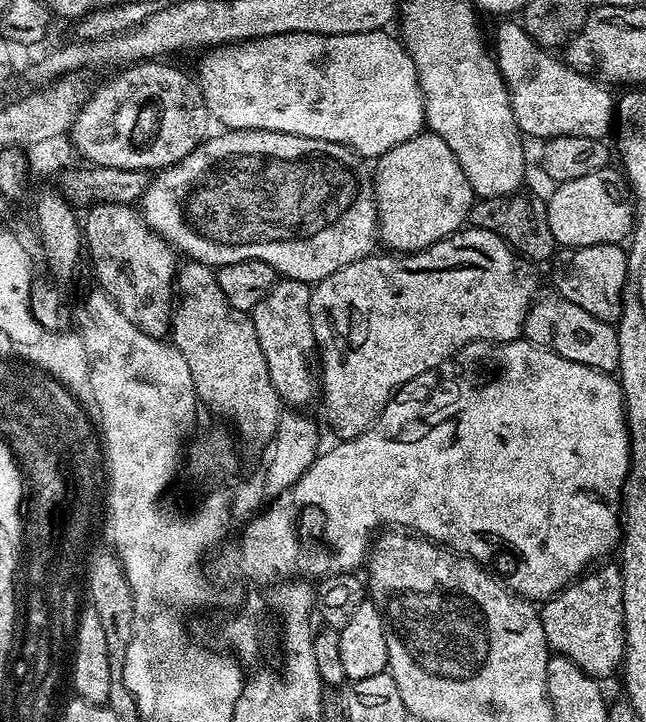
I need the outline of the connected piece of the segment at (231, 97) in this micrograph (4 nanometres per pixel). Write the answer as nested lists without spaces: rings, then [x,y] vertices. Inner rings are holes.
[[[381,30],[379,32],[355,32],[354,34],[344,32],[340,36],[324,36],[321,32],[283,32],[273,36],[257,36],[255,40],[209,47],[200,62],[200,76],[198,75],[200,93],[204,95],[209,117],[215,123],[217,120],[218,123],[224,124],[220,126],[228,130],[257,128],[271,132],[285,132],[302,138],[318,138],[326,142],[344,144],[365,158],[379,158],[382,154],[386,154],[386,150],[421,135],[426,128],[424,91],[420,89],[420,79],[416,73],[412,55],[408,53],[408,49],[404,47],[403,43],[397,37],[395,40],[390,33],[391,31]]]

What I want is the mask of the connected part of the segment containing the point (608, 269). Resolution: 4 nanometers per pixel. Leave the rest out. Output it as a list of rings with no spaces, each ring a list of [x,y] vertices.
[[[599,244],[598,246],[582,246],[563,253],[564,257],[556,264],[556,288],[559,295],[564,296],[574,306],[582,306],[586,314],[594,314],[602,322],[615,325],[624,309],[624,283],[628,277],[628,253],[618,244]]]

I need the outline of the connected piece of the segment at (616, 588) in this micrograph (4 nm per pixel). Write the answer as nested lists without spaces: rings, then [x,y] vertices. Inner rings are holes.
[[[615,563],[603,564],[597,572],[589,571],[573,580],[538,608],[549,649],[570,658],[588,676],[597,678],[612,676],[615,672],[617,675],[624,663],[622,574]]]

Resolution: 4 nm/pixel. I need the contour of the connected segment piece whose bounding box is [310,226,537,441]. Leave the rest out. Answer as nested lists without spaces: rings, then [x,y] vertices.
[[[465,226],[459,232],[447,236],[444,240],[434,242],[428,248],[422,249],[421,252],[388,255],[392,256],[373,254],[362,257],[358,262],[350,262],[350,266],[342,266],[342,270],[334,270],[334,274],[316,281],[312,288],[310,322],[314,330],[316,347],[322,353],[322,400],[324,396],[324,412],[328,415],[328,424],[332,427],[337,441],[353,440],[355,436],[365,432],[380,417],[380,411],[392,401],[392,397],[405,384],[418,378],[418,374],[429,372],[444,360],[451,359],[460,348],[467,346],[467,344],[472,344],[475,340],[493,344],[509,344],[512,340],[521,339],[528,307],[531,306],[537,295],[536,272],[532,269],[535,267],[520,253],[514,251],[502,238],[498,238],[498,234],[494,234],[490,230]]]

